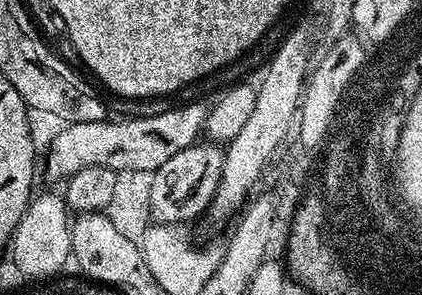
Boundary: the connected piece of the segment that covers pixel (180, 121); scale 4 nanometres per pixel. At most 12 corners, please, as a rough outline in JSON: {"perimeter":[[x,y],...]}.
{"perimeter":[[200,101],[129,121],[69,121],[42,173],[156,172],[197,144]]}

